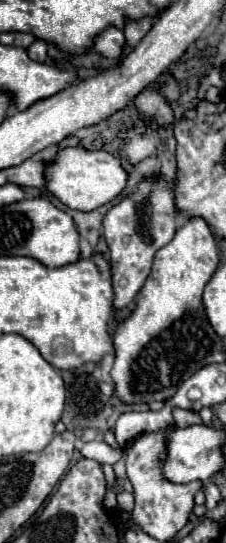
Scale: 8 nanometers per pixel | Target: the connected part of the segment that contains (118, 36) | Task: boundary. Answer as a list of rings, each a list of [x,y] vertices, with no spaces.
[[[109,27],[107,31],[103,31],[103,33],[95,39],[93,49],[99,51],[101,55],[105,55],[105,57],[119,59],[119,57],[121,57],[121,51],[123,51],[123,45],[125,45],[123,31],[119,31],[119,29],[115,29],[115,27]]]

